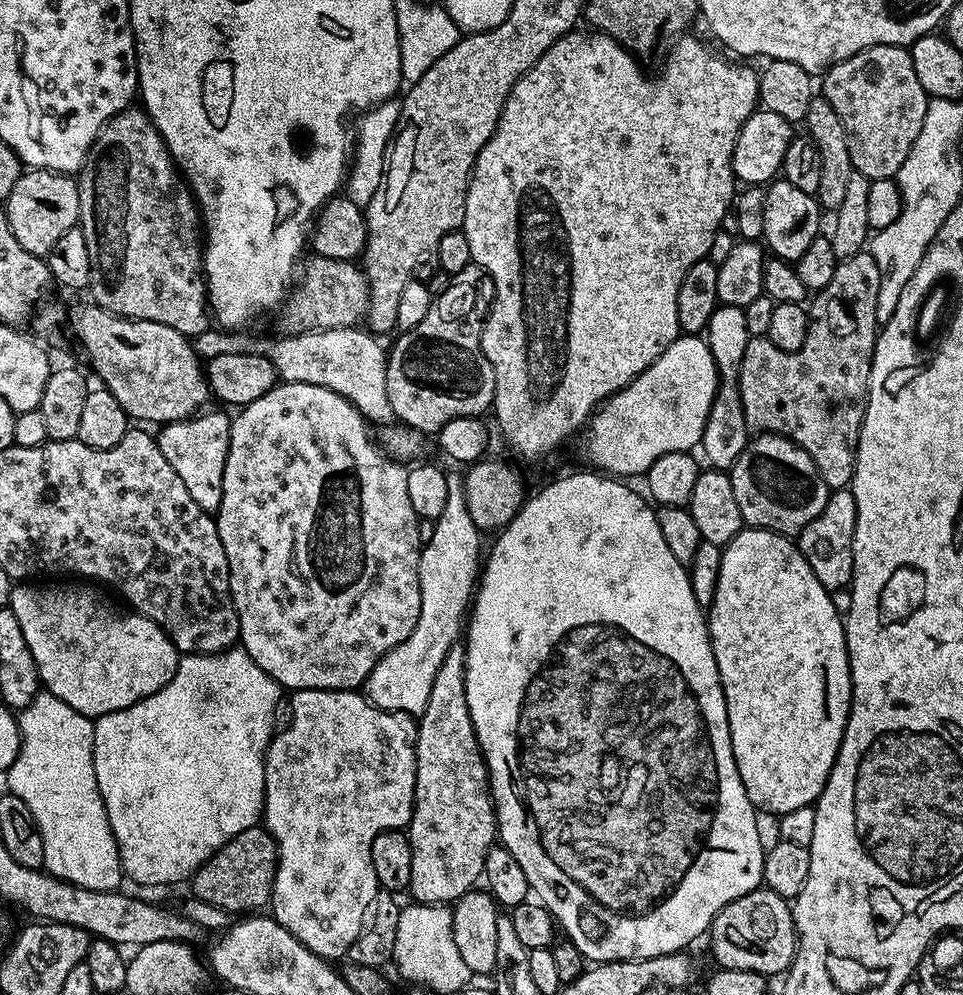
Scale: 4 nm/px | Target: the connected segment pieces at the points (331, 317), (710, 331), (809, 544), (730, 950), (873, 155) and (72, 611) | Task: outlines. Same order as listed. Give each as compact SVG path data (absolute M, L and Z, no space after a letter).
M317 255L311 259L304 268L304 281L291 289L283 305L287 331L295 334L310 332L312 329L351 328L359 325L368 312L369 287L363 271L350 260L335 260Z
M720 304L714 314L710 314L710 322L706 329L708 349L716 363L718 383L714 402L710 406L710 414L706 418L702 449L711 467L716 470L731 469L732 464L742 454L750 439L750 429L746 426L746 414L742 410L742 394L740 393L740 367L742 354L746 352L749 340L746 316L743 309L729 304Z
M838 488L828 493L826 506L822 506L822 514L814 518L800 532L798 547L806 562L810 562L810 570L814 572L814 578L822 582L822 586L829 590L844 590L852 582L852 543L854 542L854 526L856 525L856 499L848 488Z
M763 886L750 894L742 894L742 898L734 898L734 902L723 908L712 919L711 936L712 956L720 968L750 970L773 978L787 973L796 957L796 923L789 901Z
M875 44L835 64L822 80L823 99L834 106L844 123L853 169L869 181L893 179L922 130L930 99L914 74L911 51L899 44Z
M24 582L19 586L13 587L12 599L10 601L12 613L14 618L18 618L18 626L22 626L22 634L26 634L26 642L30 646L30 654L34 654L34 662L40 671L41 685L58 698L62 698L62 702L66 702L66 706L74 706L74 710L78 710L78 714L95 718L97 716L105 716L111 712L117 712L123 708L129 708L137 704L138 701L145 700L150 694L162 690L162 686L166 686L170 682L170 678L174 678L176 668L180 664L181 653L176 651L176 647L172 644L172 639L150 618L141 616L135 610L123 612L118 605L111 604L98 589L91 588L91 586L96 586L88 582L80 582L77 588L72 584L56 584L53 588L35 588L32 584L35 583Z

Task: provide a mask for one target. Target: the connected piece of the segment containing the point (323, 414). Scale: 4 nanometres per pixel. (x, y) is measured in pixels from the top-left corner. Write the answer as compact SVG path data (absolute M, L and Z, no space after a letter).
M280 382L262 394L262 398L254 398L254 402L243 405L237 412L240 413L231 417L230 450L226 454L226 470L222 478L222 502L214 519L218 538L222 540L222 550L226 550L228 581L240 623L239 643L257 666L285 689L317 688L339 692L359 689L380 659L414 630L420 613L421 521L410 506L410 494L406 491L408 468L385 455L377 441L368 437L370 424L363 413L326 386Z

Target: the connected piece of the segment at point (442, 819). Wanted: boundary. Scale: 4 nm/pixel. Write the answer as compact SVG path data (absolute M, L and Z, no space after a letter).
M454 646L446 654L438 674L434 674L434 686L430 686L430 702L418 717L420 729L415 729L416 742L416 804L412 808L412 821L407 826L408 841L412 847L412 865L407 891L417 904L455 905L456 901L473 891L484 874L486 854L494 846L498 836L496 810L490 795L488 766L474 734L472 719L466 706L464 685L464 654Z

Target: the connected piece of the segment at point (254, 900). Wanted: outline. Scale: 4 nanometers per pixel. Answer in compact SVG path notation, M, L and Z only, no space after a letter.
M260 826L250 830L242 830L230 842L226 842L201 866L196 875L191 877L192 892L202 902L220 907L231 914L256 914L269 907L274 890L274 878L276 877L276 839Z

